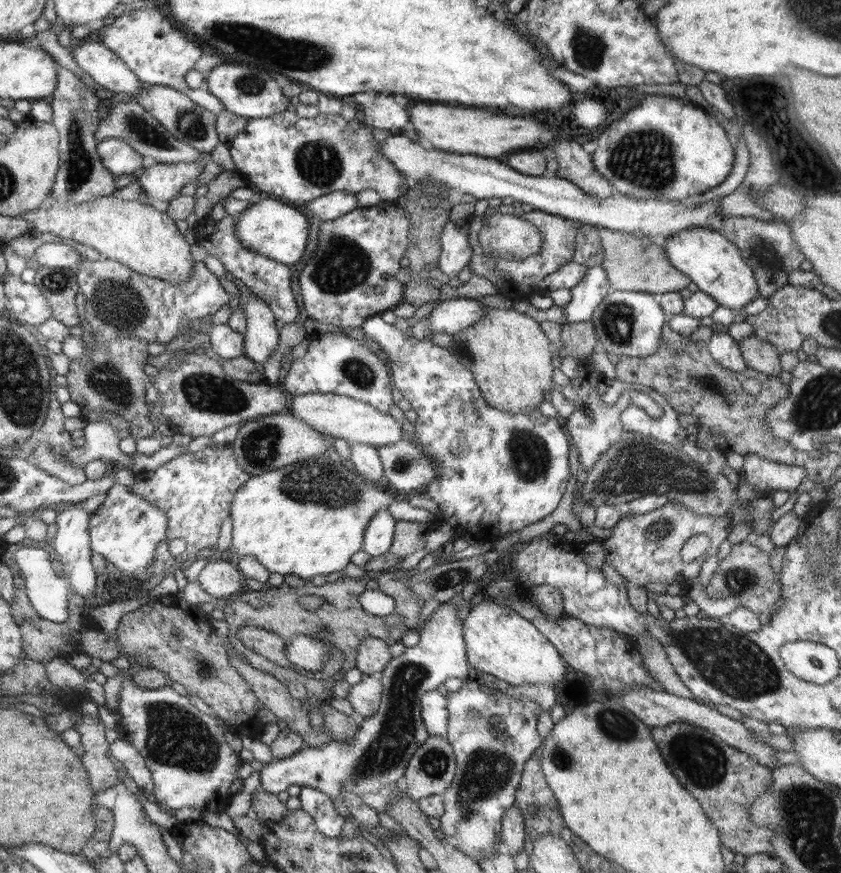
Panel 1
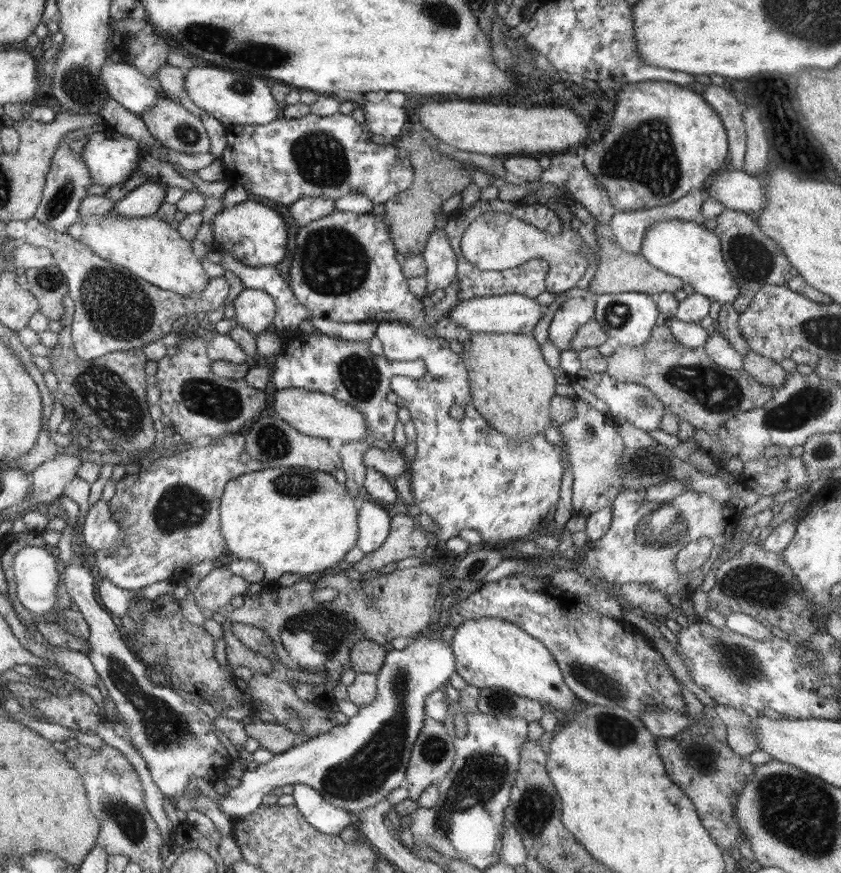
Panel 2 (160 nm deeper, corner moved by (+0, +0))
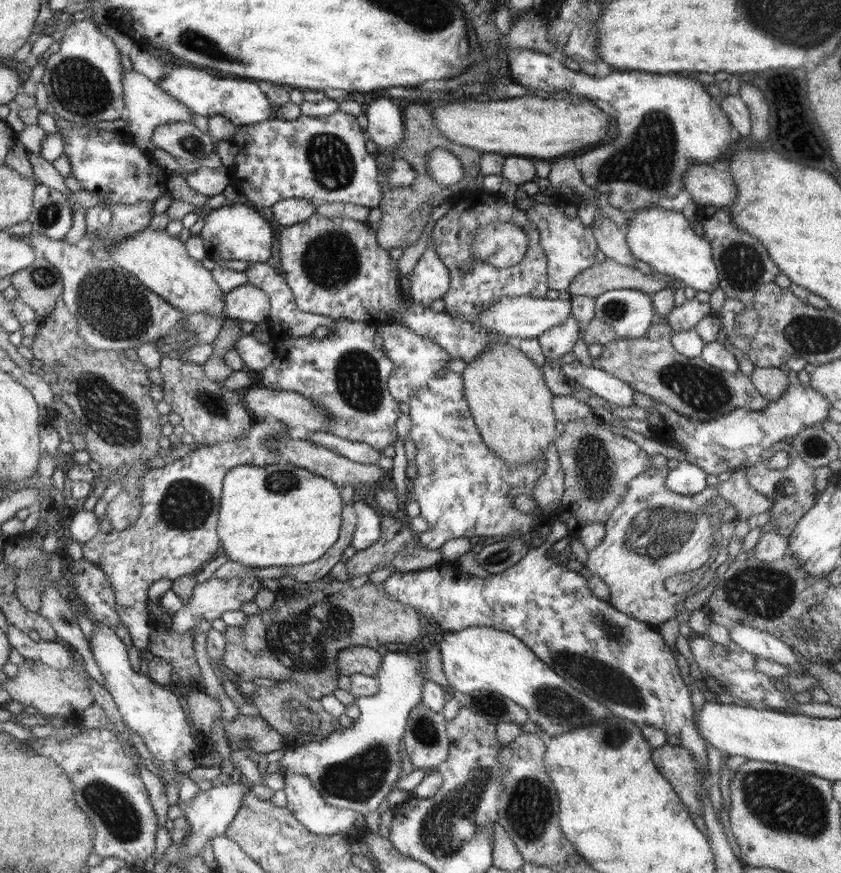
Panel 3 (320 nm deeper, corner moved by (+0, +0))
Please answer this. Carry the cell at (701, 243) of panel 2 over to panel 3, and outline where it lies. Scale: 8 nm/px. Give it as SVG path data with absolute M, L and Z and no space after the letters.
M646 208L623 227L630 253L646 262L658 273L680 278L685 287L712 293L719 287L718 267L712 255L712 246L706 236L698 236L681 212L664 208Z

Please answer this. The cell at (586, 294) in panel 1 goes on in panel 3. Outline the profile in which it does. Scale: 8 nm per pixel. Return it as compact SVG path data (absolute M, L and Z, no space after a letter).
M572 315L566 323L549 328L538 337L538 342L547 360L559 361L564 354L568 354L579 339L579 324Z

